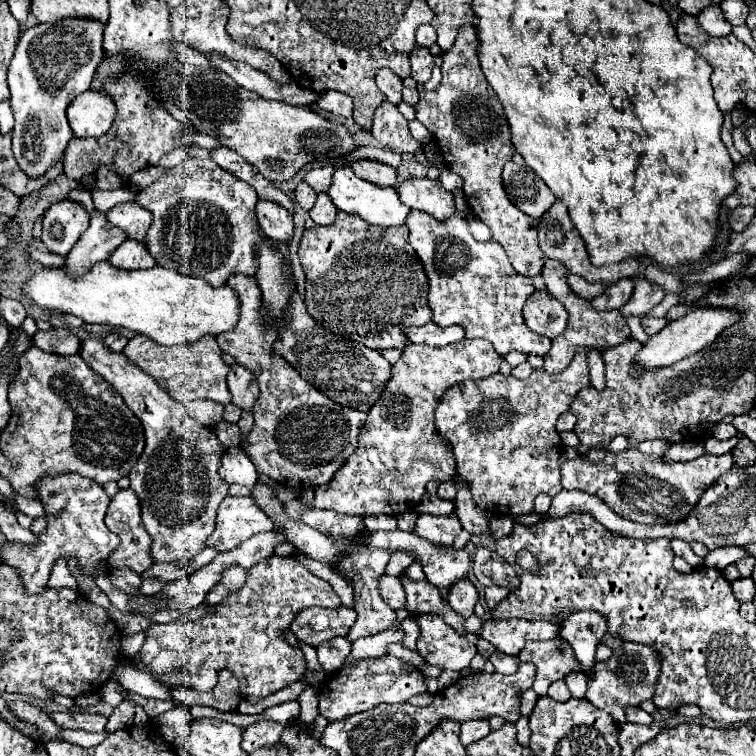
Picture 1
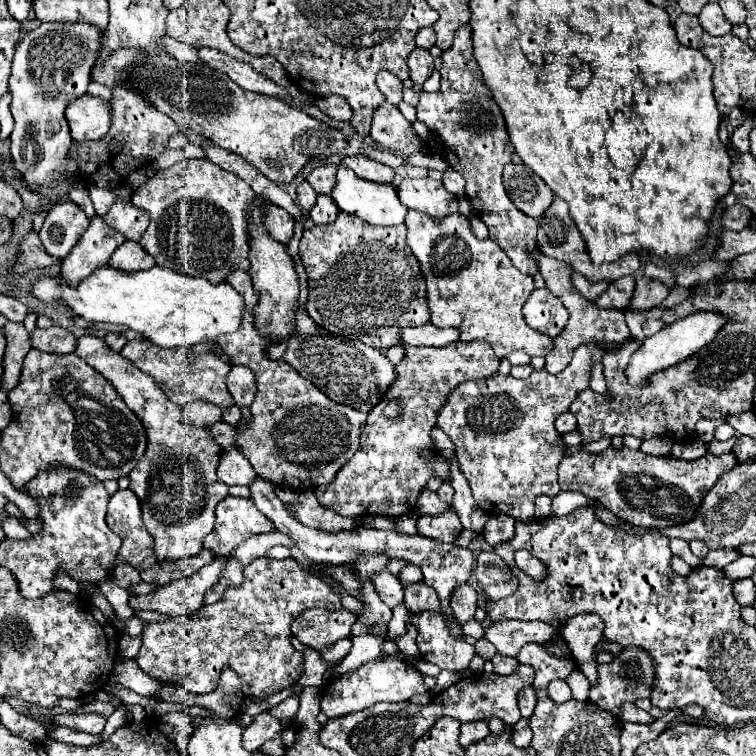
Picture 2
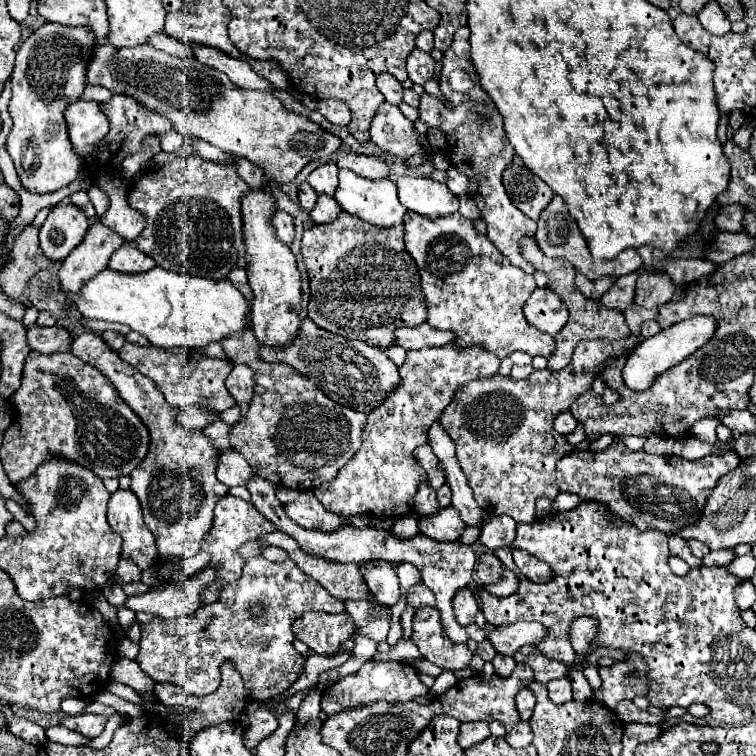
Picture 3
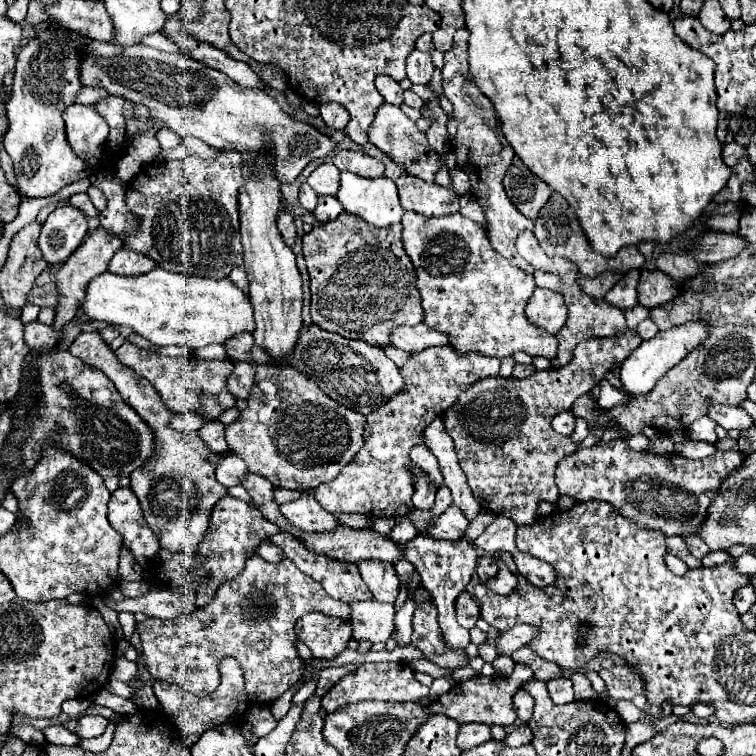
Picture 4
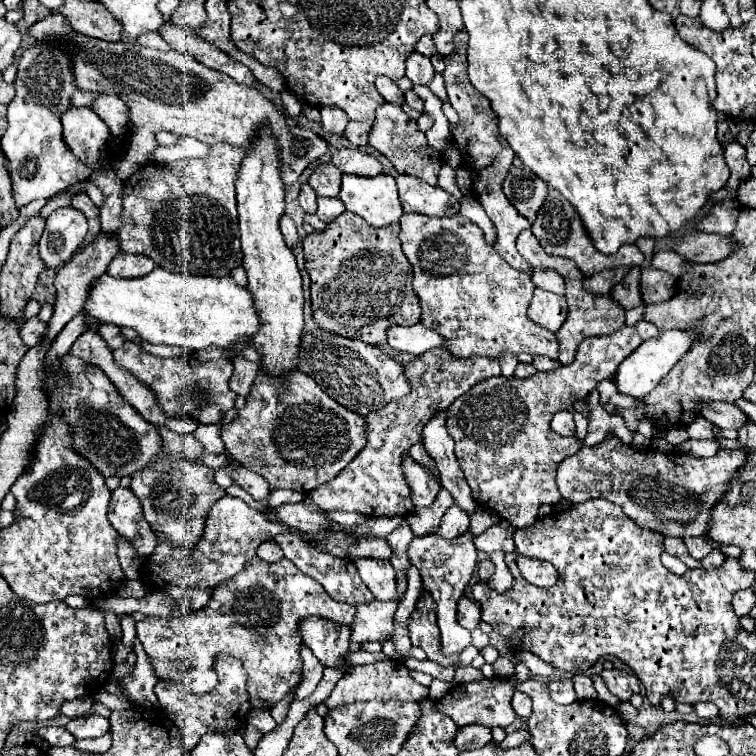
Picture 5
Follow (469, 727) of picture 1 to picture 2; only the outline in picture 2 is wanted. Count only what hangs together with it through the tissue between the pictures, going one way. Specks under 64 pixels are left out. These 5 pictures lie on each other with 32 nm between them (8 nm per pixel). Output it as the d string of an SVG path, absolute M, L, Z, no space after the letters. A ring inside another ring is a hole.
M476 720L476 722L464 722L460 728L460 744L464 748L468 748L468 744L474 744L478 740L482 740L484 736L490 734L488 722L484 720Z

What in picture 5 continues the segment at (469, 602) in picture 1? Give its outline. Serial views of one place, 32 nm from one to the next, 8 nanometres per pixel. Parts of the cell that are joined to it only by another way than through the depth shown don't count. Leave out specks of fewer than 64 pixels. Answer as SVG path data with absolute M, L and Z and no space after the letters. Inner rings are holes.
M464 594L458 600L458 624L464 626L466 630L472 630L478 626L478 622L480 622L480 608L472 598Z

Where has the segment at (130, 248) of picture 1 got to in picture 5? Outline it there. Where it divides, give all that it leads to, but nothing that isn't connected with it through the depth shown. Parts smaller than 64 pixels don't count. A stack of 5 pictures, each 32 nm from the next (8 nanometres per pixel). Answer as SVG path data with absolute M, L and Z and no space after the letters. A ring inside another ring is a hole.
M118 252L118 256L108 266L108 272L112 272L116 278L138 278L150 274L154 268L156 264L148 256Z

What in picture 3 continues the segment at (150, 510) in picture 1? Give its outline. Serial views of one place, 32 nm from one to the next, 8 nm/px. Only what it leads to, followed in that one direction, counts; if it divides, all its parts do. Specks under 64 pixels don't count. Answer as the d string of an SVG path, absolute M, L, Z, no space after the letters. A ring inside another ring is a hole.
M84 332L72 344L72 354L86 364L100 370L118 390L122 400L140 416L150 432L150 448L146 458L132 470L132 492L138 496L144 512L144 522L156 538L160 558L188 558L196 556L202 548L204 536L212 528L214 508L220 498L228 494L228 486L218 482L216 466L220 452L202 430L186 430L178 424L180 410L166 402L156 384L140 374L134 366L120 360L118 352L112 352L104 344L102 336Z

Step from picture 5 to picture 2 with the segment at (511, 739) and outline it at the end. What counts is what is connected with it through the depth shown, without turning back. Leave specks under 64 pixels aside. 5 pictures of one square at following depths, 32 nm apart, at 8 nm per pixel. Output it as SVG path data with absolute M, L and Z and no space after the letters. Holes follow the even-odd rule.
M522 718L520 722L516 722L516 726L514 726L514 734L512 734L512 740L514 740L514 744L520 746L520 748L528 748L528 746L530 746L532 730L530 730L526 718Z

